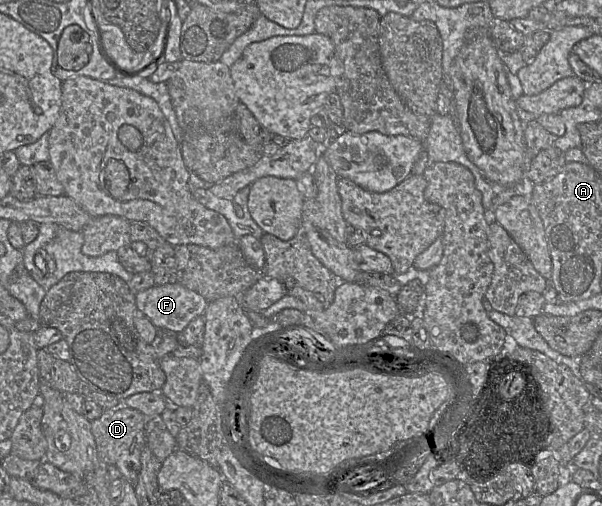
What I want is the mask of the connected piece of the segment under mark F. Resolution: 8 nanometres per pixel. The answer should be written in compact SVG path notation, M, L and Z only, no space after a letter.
M177 281L138 292L136 305L160 331L181 334L194 318L204 315L208 301Z

